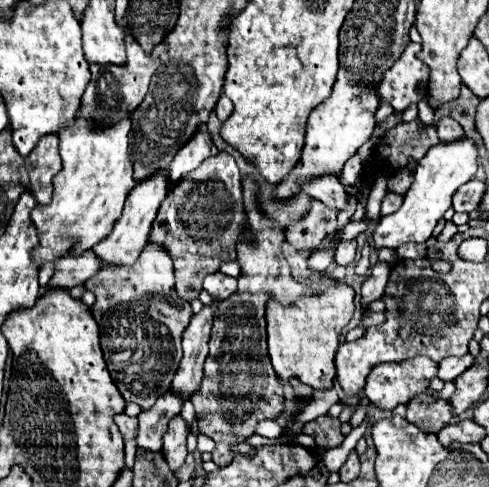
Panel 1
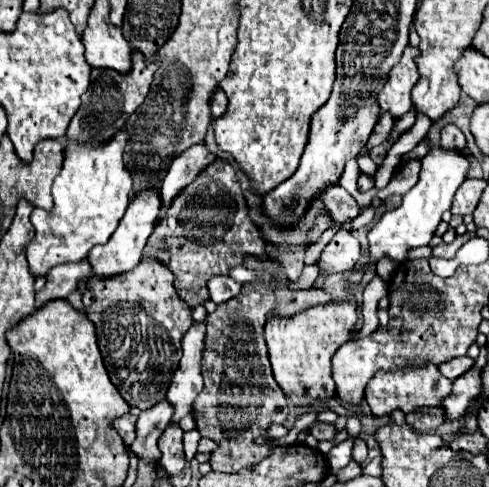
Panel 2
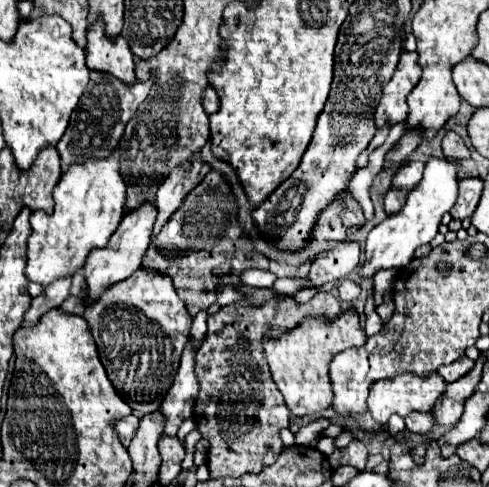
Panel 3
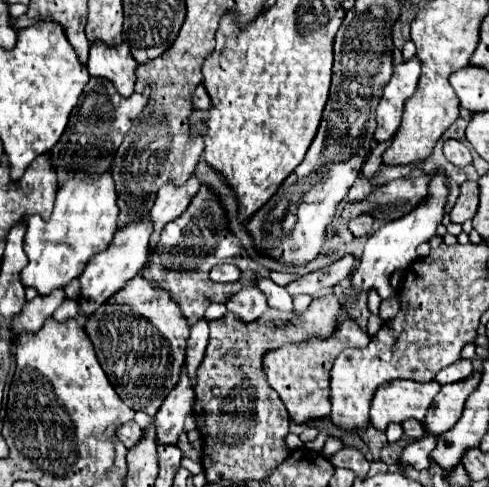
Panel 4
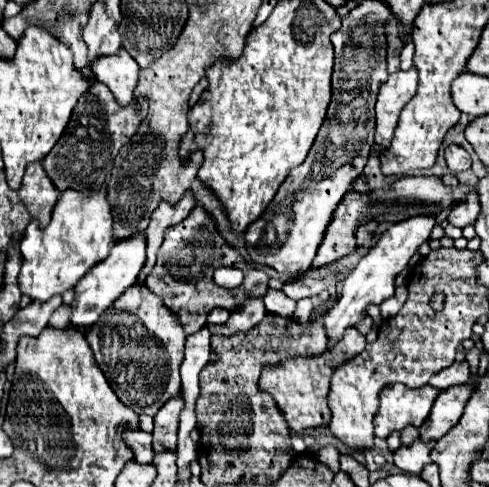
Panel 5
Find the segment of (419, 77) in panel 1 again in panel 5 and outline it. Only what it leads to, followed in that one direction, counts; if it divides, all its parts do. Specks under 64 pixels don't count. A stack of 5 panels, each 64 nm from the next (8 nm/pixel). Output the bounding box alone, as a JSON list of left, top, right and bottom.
[374,68,418,148]

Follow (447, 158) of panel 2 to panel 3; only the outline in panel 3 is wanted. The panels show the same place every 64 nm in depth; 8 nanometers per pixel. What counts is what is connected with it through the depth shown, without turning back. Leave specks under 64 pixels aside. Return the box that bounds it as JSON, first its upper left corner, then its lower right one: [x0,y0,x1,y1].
[360,158,458,278]

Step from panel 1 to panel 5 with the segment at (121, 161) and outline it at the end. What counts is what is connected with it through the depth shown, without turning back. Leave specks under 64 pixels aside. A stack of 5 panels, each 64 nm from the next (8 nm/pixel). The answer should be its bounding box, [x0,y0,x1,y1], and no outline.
[20,190,112,302]

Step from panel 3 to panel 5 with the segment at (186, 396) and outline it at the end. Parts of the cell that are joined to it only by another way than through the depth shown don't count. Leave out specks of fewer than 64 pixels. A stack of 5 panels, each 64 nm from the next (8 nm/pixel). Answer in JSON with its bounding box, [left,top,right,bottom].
[152,398,184,452]

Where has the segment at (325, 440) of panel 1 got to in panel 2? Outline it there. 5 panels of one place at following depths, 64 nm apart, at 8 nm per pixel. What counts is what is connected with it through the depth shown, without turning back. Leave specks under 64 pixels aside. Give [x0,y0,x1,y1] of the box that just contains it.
[310,424,336,440]

